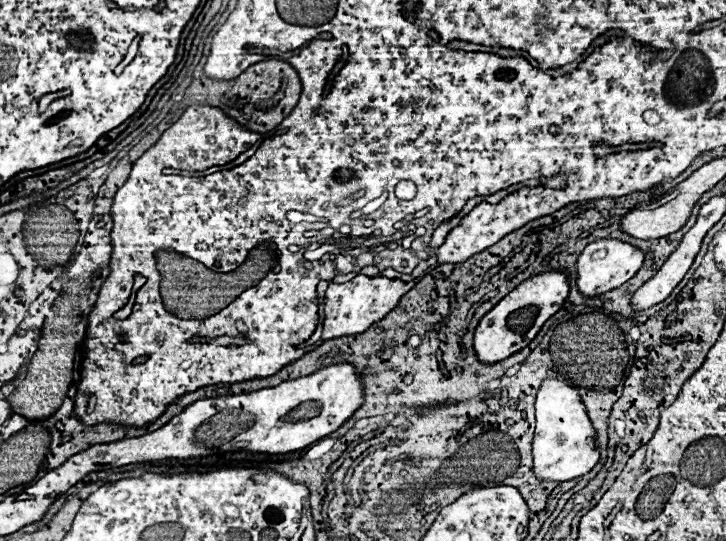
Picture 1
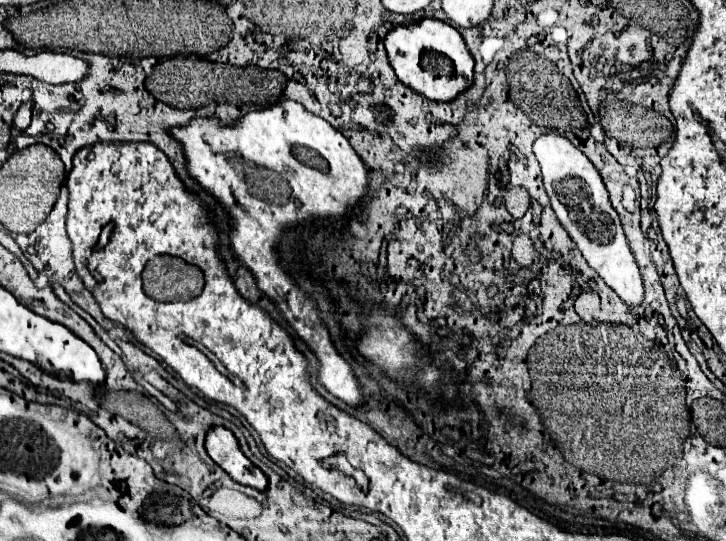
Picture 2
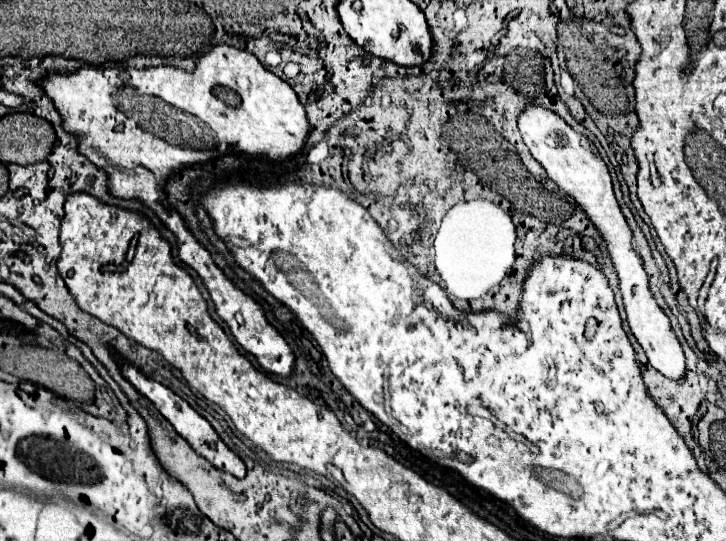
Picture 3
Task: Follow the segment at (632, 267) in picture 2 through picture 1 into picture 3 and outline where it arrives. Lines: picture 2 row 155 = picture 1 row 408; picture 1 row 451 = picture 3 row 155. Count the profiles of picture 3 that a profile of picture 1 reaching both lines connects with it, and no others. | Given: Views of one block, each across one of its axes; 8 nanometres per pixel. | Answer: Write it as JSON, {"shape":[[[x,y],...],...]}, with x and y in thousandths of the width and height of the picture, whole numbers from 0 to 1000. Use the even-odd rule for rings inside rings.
{"shape":[[[725,196],[719,214],[713,218],[713,237],[719,244],[722,266],[733,281],[733,288],[747,303],[755,329],[777,351],[785,366],[793,370],[793,377],[802,384],[802,392],[810,399],[821,429],[826,429],[843,488],[848,495],[854,536],[860,551],[860,569],[865,584],[865,599],[876,628],[882,632],[884,647],[893,658],[895,677],[901,677],[906,688],[912,688],[920,699],[939,699],[942,695],[942,651],[923,606],[920,584],[912,577],[912,569],[904,562],[895,529],[893,529],[893,506],[887,499],[887,484],[873,462],[873,436],[871,425],[846,366],[843,329],[837,318],[837,307],[829,299],[821,270],[793,240],[788,240],[769,211],[747,200],[747,196]]]}

